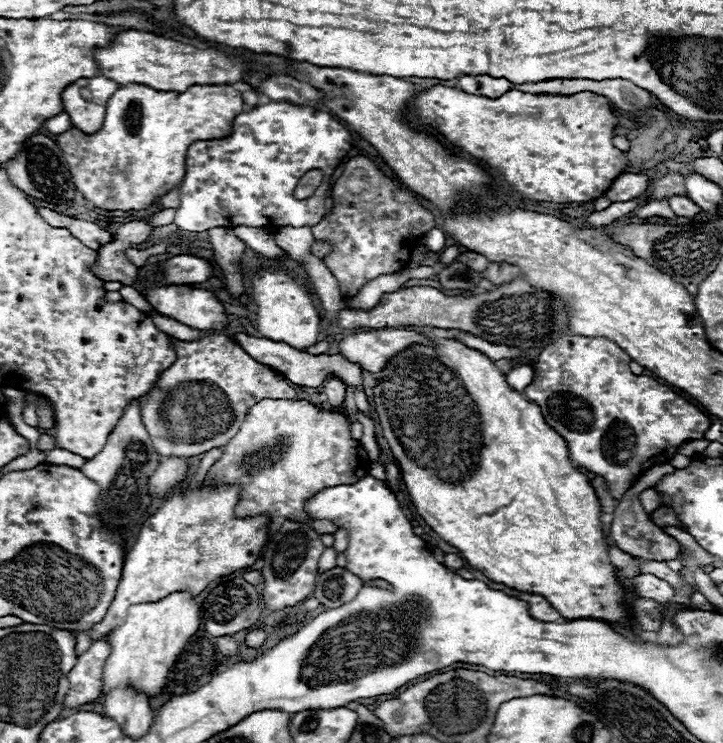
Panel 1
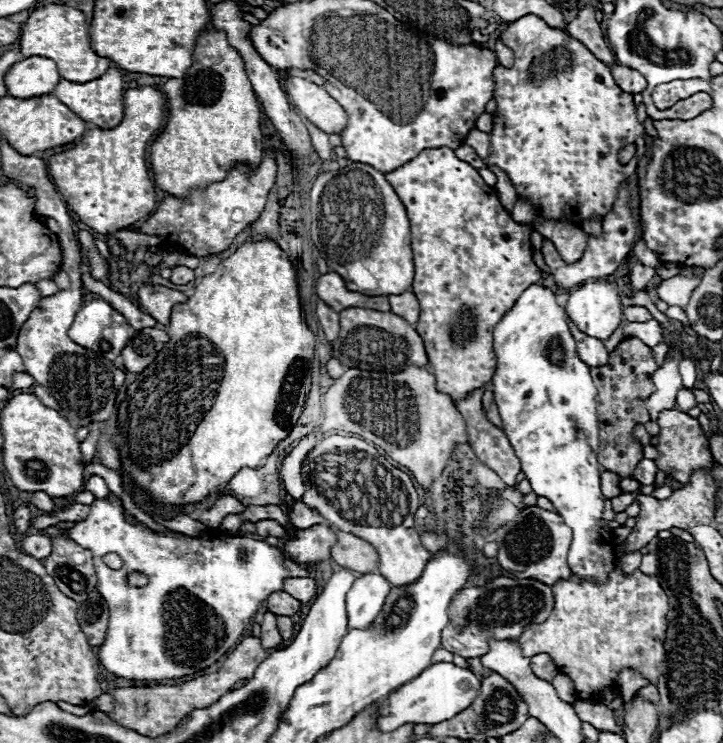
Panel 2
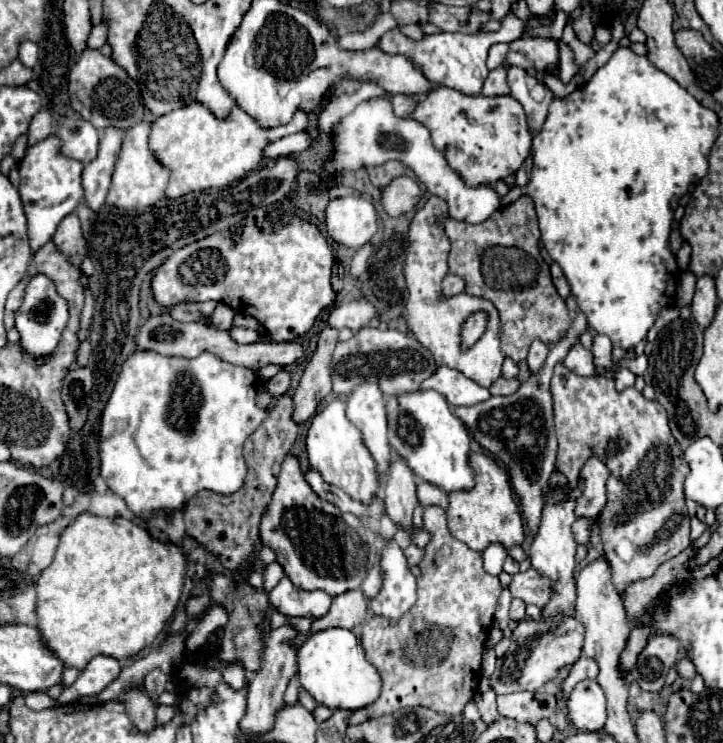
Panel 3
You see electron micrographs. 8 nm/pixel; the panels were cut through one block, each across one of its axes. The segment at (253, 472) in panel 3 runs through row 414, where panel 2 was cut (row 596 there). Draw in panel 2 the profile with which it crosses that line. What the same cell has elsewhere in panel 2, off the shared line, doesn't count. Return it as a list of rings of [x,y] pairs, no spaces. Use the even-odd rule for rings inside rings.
[[[272,592],[264,600],[264,608],[272,614],[278,614],[278,616],[294,616],[300,610],[300,600],[292,598],[286,592]]]

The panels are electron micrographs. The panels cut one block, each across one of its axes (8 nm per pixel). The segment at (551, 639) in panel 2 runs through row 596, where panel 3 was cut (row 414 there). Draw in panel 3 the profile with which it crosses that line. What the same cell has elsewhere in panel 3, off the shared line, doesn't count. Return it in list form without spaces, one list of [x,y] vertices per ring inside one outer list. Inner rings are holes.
[[[556,364],[552,378],[552,396],[554,426],[558,436],[556,470],[562,472],[570,482],[574,482],[578,478],[580,466],[584,466],[590,456],[598,456],[610,470],[610,478],[606,482],[608,502],[598,516],[598,524],[604,554],[612,568],[612,582],[622,594],[630,582],[650,578],[662,562],[674,558],[690,546],[690,516],[686,516],[684,504],[684,478],[688,474],[684,452],[670,432],[664,406],[660,406],[660,402],[656,400],[646,400],[634,386],[618,392],[614,380],[610,378],[582,378],[578,374],[572,374],[564,364]]]

